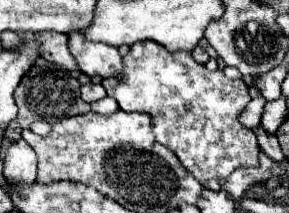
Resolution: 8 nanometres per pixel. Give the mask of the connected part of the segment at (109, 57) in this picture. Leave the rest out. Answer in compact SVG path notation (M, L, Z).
M80 32L68 34L70 54L78 62L78 70L88 76L118 76L122 72L122 56L118 48L106 46L102 42L86 42Z

